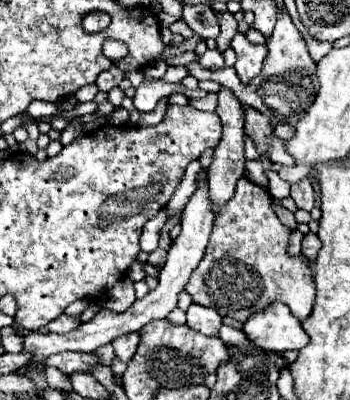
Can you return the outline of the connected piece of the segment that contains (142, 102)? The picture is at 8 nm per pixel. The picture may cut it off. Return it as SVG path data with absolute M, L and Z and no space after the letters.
M144 81L136 89L132 101L138 111L154 111L156 103L162 97L170 97L174 93L182 93L188 99L200 99L206 97L208 93L202 89L186 89L182 83L166 83L166 81Z

